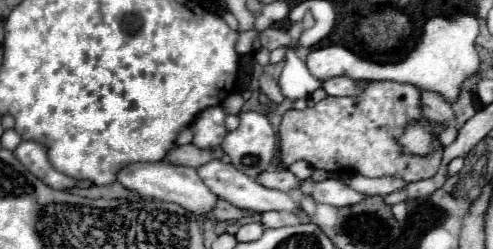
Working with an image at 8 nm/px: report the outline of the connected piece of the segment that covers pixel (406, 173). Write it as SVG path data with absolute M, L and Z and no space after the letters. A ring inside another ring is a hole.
M364 82L366 88L360 96L346 96L346 98L334 98L328 96L320 100L312 108L304 110L288 110L282 116L282 124L278 128L280 150L282 150L282 162L284 166L290 166L296 160L306 160L312 168L320 168L326 172L356 172L362 176L400 176L406 182L424 180L436 174L442 162L442 148L438 146L430 156L410 156L402 154L398 146L398 136L402 128L412 122L420 120L420 90L412 84L398 84L398 82Z

